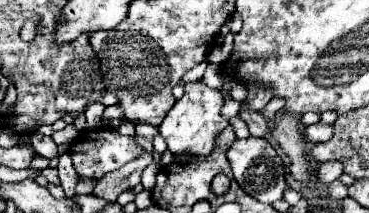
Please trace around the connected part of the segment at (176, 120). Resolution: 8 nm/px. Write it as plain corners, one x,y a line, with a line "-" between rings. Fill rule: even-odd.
203,81
187,83
185,95
173,105
169,115
165,115
163,123
159,125
159,135
165,139
167,149
173,155
191,155
191,157
205,157
213,151
215,137
229,125
225,117
221,117
223,97
217,89
207,87

